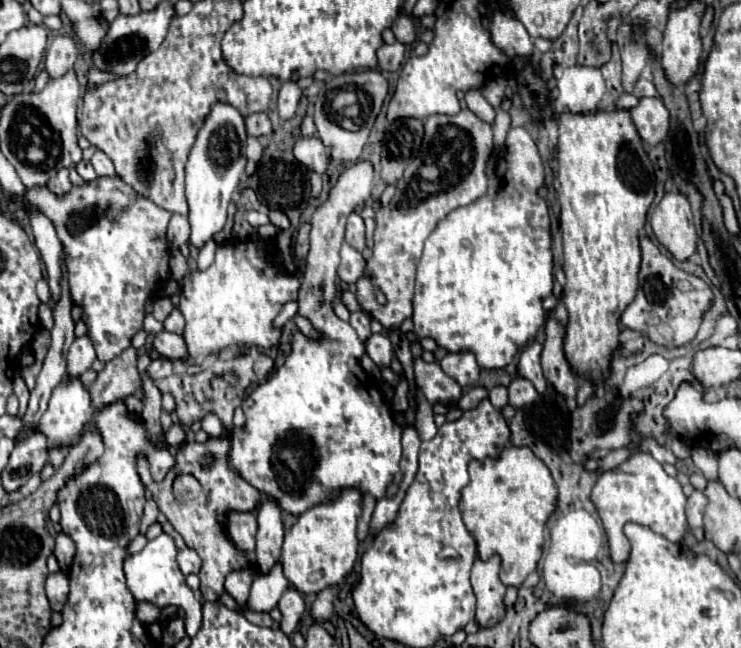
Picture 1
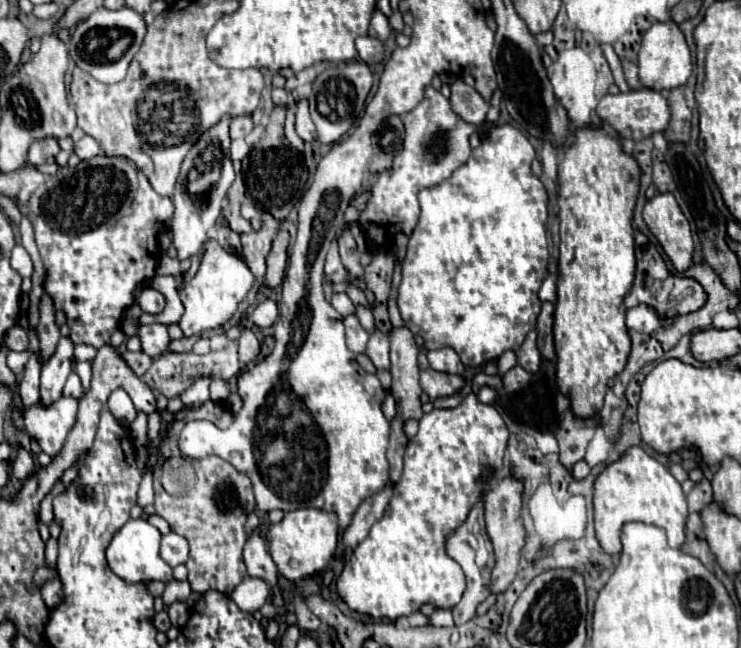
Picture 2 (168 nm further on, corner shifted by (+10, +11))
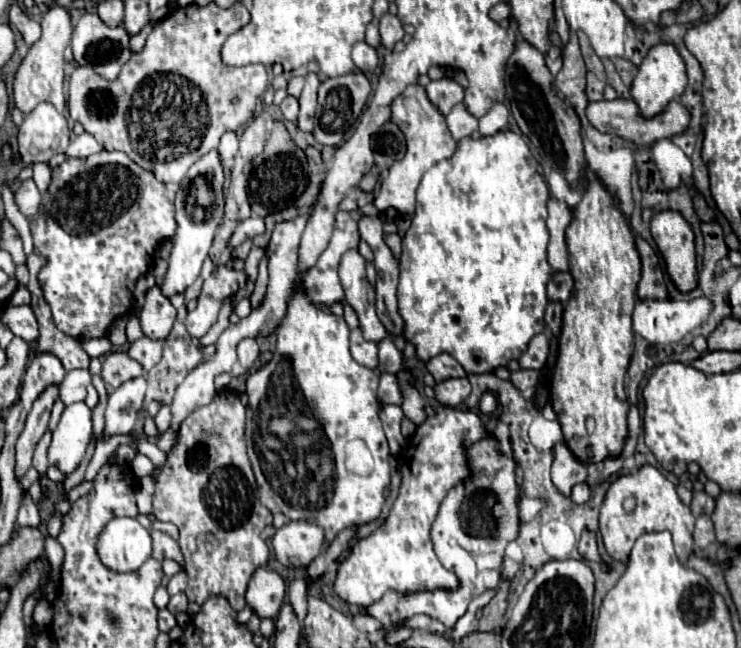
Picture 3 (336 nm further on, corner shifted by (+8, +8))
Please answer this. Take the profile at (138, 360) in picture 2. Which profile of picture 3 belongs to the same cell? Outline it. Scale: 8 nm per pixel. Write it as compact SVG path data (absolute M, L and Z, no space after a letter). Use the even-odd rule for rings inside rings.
M114 352L108 354L102 366L102 378L110 390L118 388L120 384L140 378L144 374L142 364L138 364L134 358L130 358L126 352Z

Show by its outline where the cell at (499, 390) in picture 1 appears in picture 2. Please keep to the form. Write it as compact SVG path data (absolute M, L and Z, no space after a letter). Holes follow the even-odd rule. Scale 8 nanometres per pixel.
M506 351L500 359L498 359L498 375L502 377L508 369L512 369L516 365L516 353L514 351Z

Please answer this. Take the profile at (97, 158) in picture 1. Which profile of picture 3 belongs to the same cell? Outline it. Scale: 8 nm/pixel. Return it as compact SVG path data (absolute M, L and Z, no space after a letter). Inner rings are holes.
M88 132L76 136L76 138L70 142L68 150L66 150L68 156L76 156L76 158L88 158L88 156L98 154L98 152L102 152L102 146L100 146L100 144L96 142L96 138L90 136Z

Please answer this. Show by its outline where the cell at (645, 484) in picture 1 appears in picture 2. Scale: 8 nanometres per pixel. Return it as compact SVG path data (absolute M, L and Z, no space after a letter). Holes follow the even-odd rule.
M632 447L624 457L616 463L608 465L594 483L594 521L596 521L596 539L602 549L610 555L622 551L620 531L624 523L642 521L652 523L666 529L668 543L672 547L680 547L684 543L684 527L688 519L686 497L682 493L680 483L672 477L672 473L650 457L642 447Z

